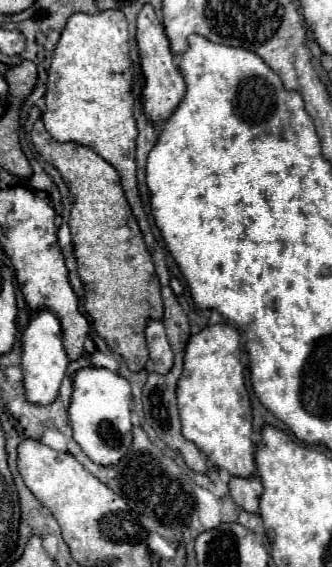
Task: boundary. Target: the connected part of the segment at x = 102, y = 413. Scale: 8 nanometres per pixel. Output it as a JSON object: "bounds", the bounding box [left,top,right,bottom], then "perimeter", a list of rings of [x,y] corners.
{"bounds":[69,367,133,465],"perimeter":[[[85,367],[75,373],[73,397],[69,405],[69,421],[73,439],[81,445],[87,457],[99,465],[117,465],[133,443],[131,423],[131,385],[121,375],[109,369]]]}

